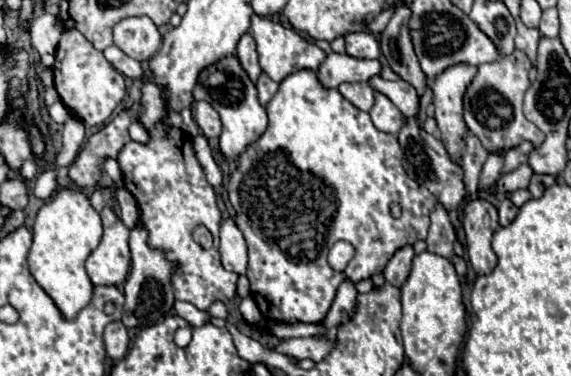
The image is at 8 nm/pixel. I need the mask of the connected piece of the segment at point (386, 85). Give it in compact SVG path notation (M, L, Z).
M372 76L368 80L368 84L374 88L374 92L380 92L386 98L390 98L392 104L396 108L400 108L400 112L404 116L416 116L418 114L420 100L418 100L416 90L408 82L404 82L404 80L390 82L390 80L382 80L380 76Z

